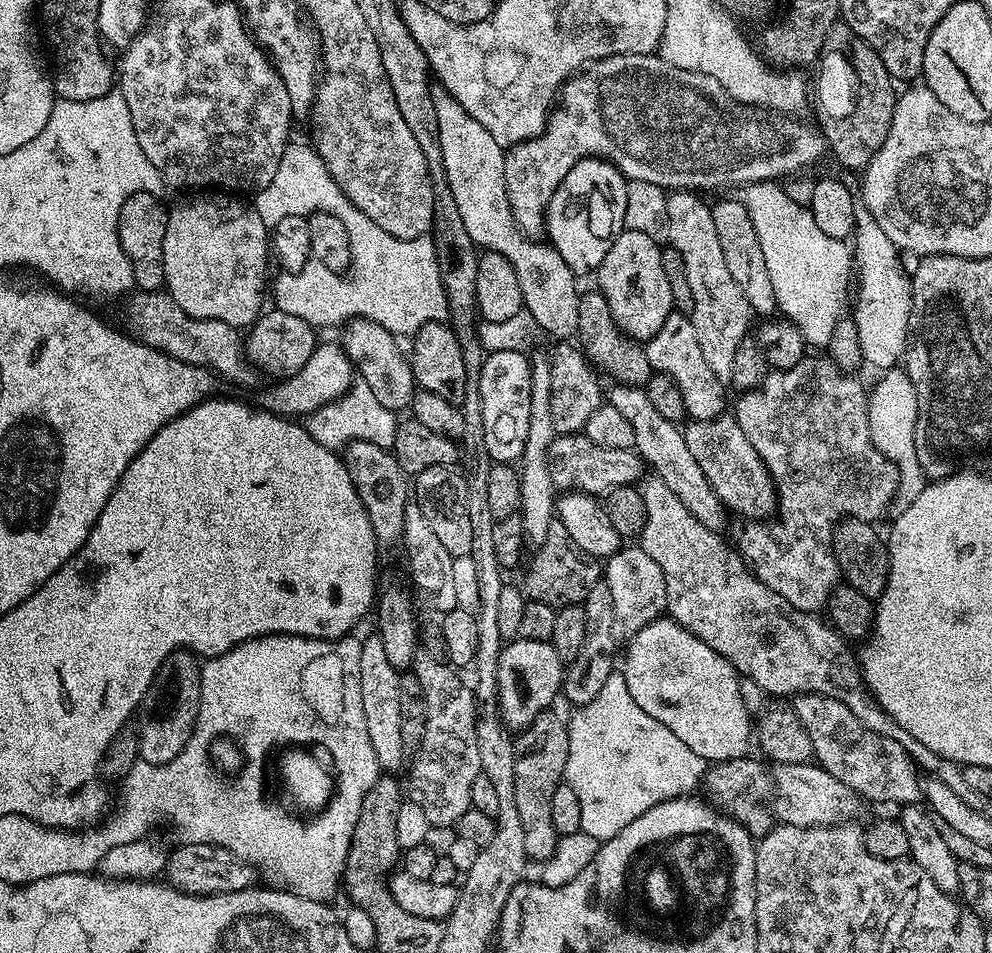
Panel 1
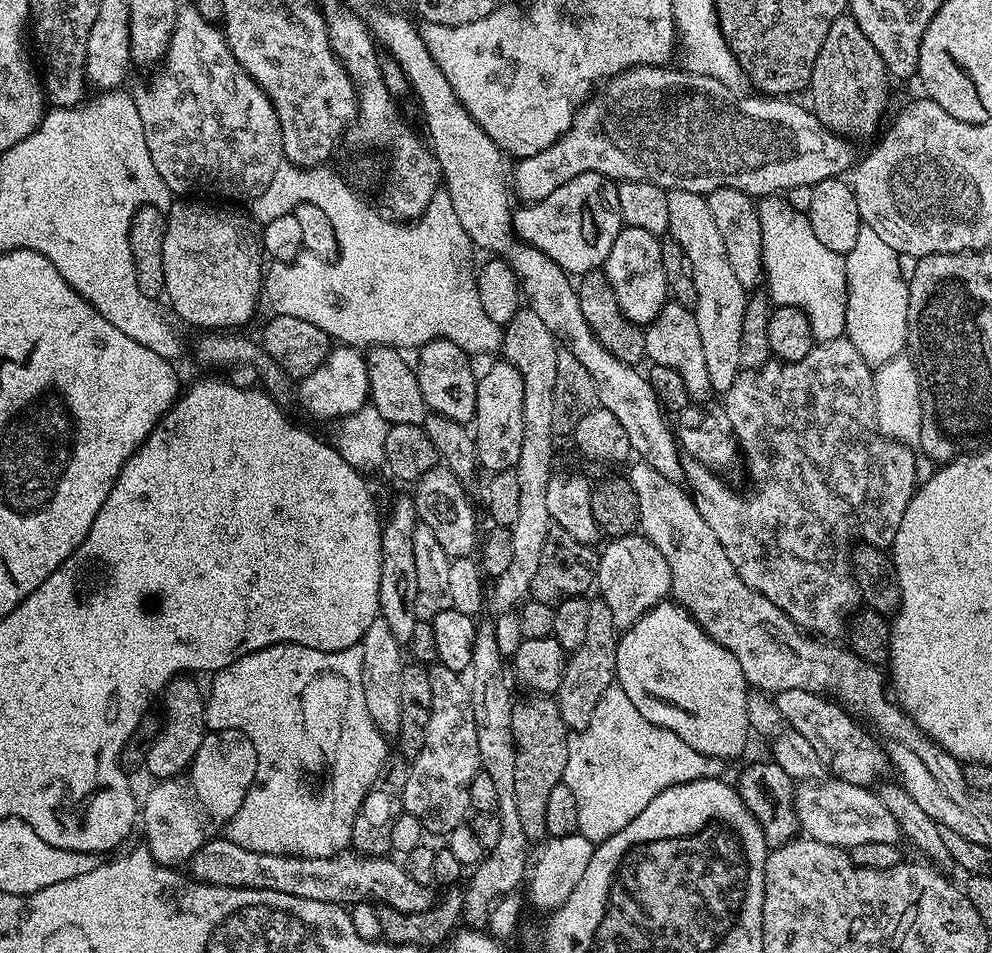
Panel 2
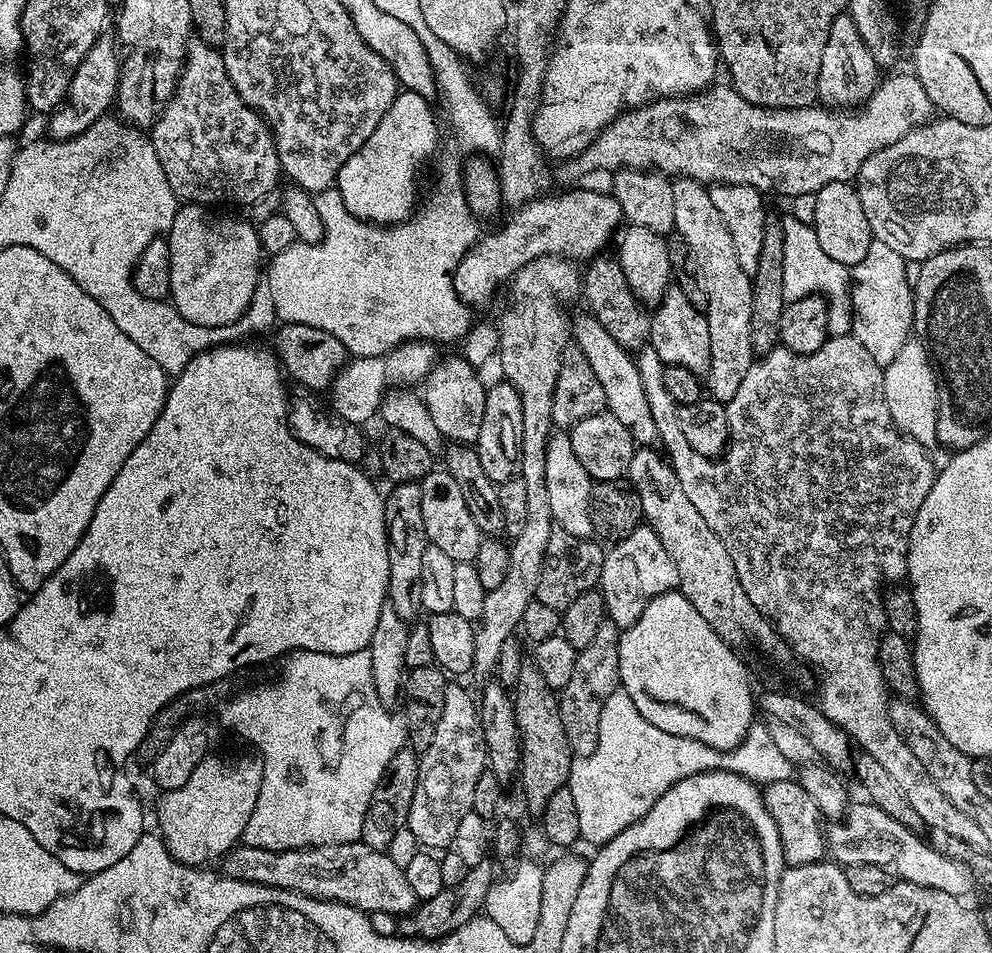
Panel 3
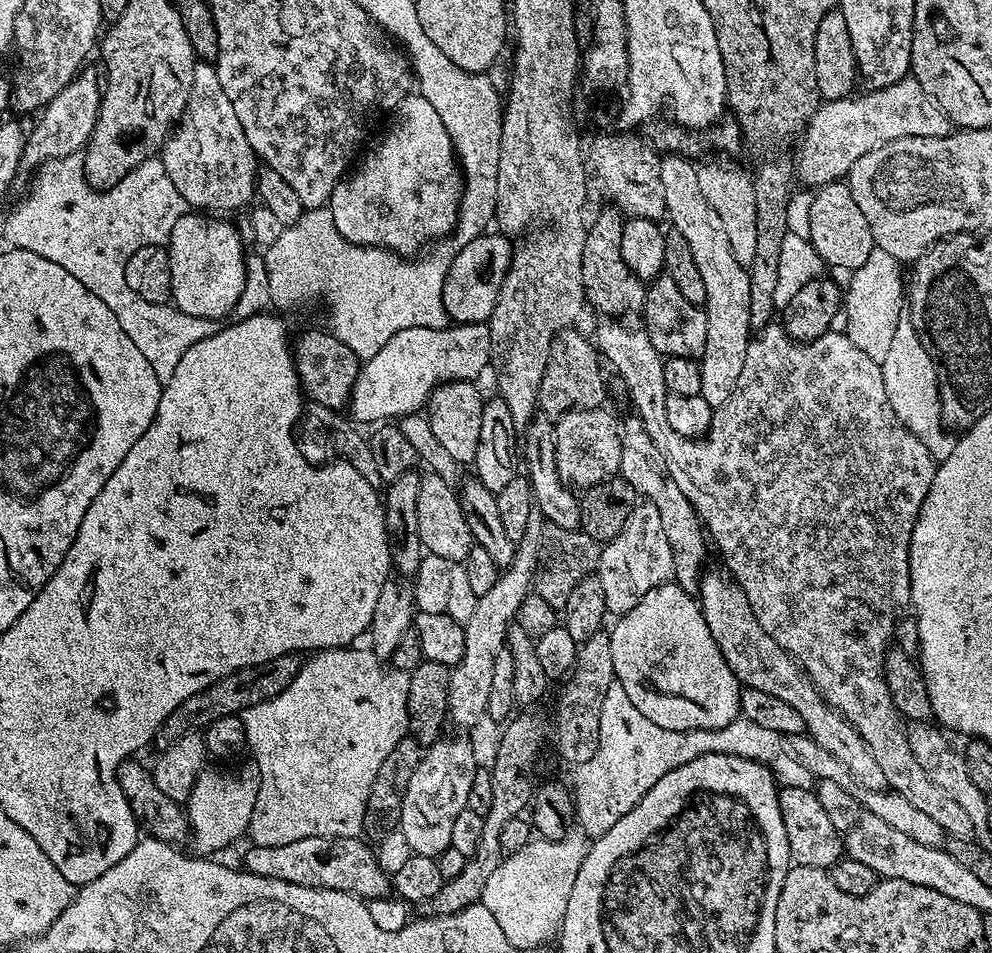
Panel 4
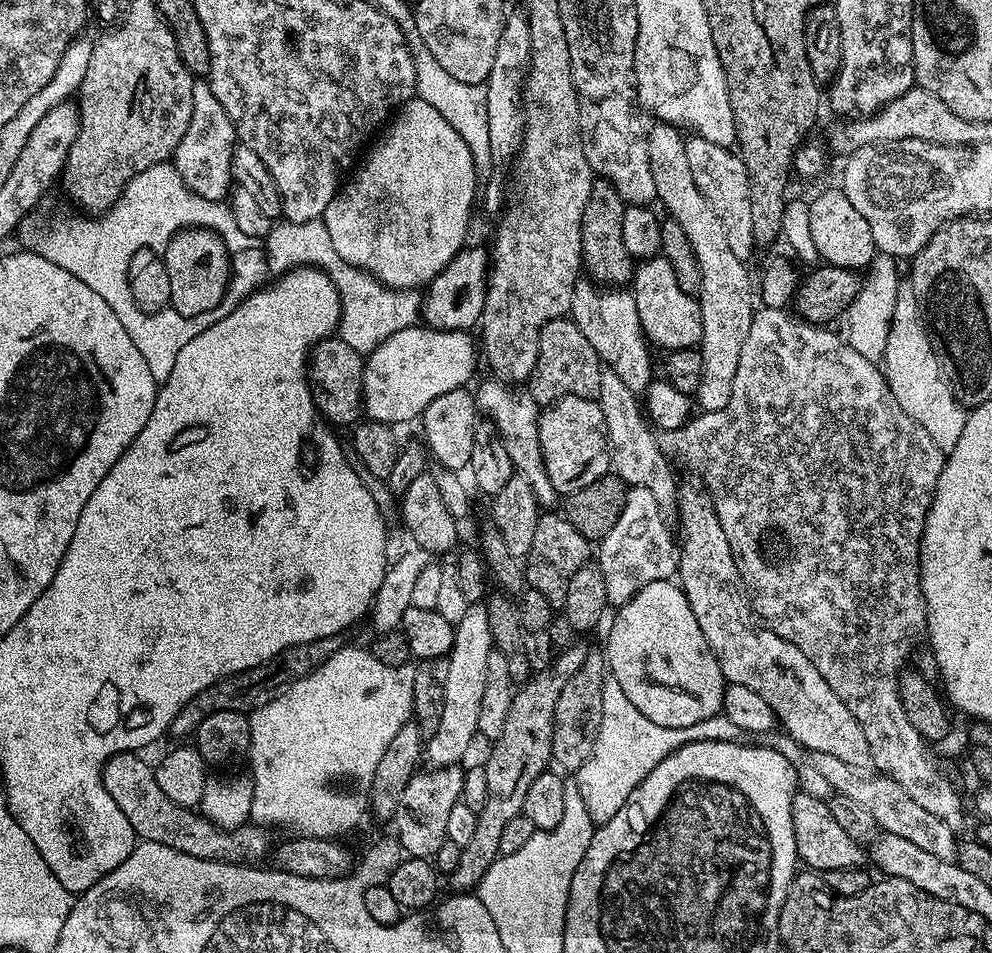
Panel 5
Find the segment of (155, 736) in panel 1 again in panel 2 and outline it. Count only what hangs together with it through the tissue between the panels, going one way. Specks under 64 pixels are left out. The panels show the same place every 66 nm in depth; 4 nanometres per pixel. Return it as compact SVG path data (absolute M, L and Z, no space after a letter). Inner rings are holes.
M188 674L173 676L172 681L162 689L164 696L164 712L160 732L150 746L150 752L144 759L144 768L157 781L171 780L179 777L191 765L194 754L198 754L198 746L202 746L202 738L206 731L204 722L205 693L195 684Z

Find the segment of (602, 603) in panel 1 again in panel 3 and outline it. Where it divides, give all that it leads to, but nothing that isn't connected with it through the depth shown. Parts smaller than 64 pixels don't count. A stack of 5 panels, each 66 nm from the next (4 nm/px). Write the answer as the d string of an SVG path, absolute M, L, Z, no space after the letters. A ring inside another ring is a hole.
M611 620L600 621L594 638L586 642L586 646L576 653L574 670L570 673L570 682L559 689L558 699L562 714L562 730L566 730L566 738L573 753L588 756L594 750L598 740L598 722L602 706L610 693L617 691L620 683L618 674L618 642L621 629Z

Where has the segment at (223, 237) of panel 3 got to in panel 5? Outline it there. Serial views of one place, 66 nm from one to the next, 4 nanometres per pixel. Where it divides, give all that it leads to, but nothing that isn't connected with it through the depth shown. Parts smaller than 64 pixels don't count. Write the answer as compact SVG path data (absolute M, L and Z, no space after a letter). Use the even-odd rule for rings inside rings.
M183 228L163 249L166 274L170 274L171 307L183 316L201 316L223 302L229 282L230 253L209 228Z

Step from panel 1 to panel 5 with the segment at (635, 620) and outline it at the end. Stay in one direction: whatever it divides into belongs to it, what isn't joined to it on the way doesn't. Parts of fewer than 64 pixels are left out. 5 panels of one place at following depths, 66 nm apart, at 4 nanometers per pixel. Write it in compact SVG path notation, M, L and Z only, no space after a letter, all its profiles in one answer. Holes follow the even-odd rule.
M628 488L628 497L624 503L618 522L598 544L598 563L602 578L606 578L606 594L609 605L629 604L650 582L672 580L678 572L678 544L674 532L668 529L665 517L660 511L654 494L645 488Z

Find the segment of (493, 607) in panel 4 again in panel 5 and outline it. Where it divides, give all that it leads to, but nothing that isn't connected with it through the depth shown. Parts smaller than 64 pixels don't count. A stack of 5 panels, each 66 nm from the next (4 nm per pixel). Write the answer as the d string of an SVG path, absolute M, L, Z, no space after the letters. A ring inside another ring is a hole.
M483 603L469 604L466 614L454 625L456 634L454 646L448 653L450 671L446 677L446 698L442 698L442 722L438 722L438 730L426 740L426 760L432 768L451 768L461 763L460 759L468 752L472 739L478 736L478 714L482 711L482 694L486 694L486 674L490 670L490 658L494 651L490 622Z

